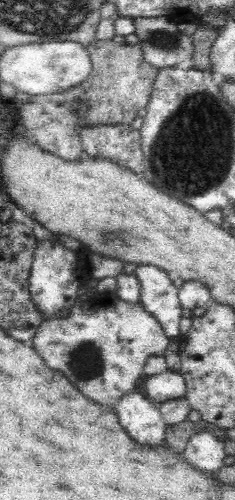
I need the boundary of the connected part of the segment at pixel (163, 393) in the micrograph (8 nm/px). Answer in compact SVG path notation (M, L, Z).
M166 370L161 374L146 378L146 396L154 403L164 403L183 398L186 394L186 382L180 373Z

